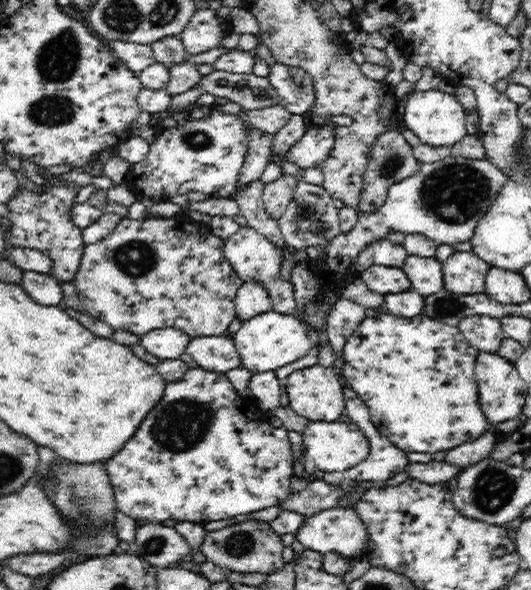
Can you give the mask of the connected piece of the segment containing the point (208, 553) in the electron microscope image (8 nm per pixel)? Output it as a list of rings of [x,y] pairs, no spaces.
[[[253,518],[225,528],[208,531],[201,541],[199,549],[206,561],[215,563],[221,569],[237,573],[268,573],[283,569],[283,542],[281,536],[273,531],[269,521],[258,521]]]

